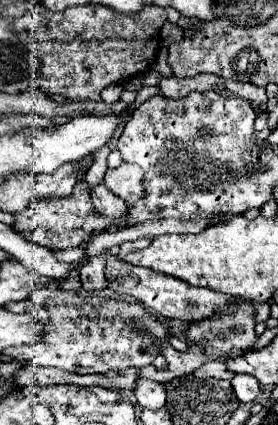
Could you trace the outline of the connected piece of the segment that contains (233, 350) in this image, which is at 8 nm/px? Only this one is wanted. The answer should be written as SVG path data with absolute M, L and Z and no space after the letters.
M235 308L235 312L223 312L223 316L213 316L211 320L203 320L199 324L189 324L187 332L187 342L203 346L203 352L207 360L217 360L221 356L225 358L239 358L247 354L249 350L255 348L257 344L257 334L255 334L255 308Z

